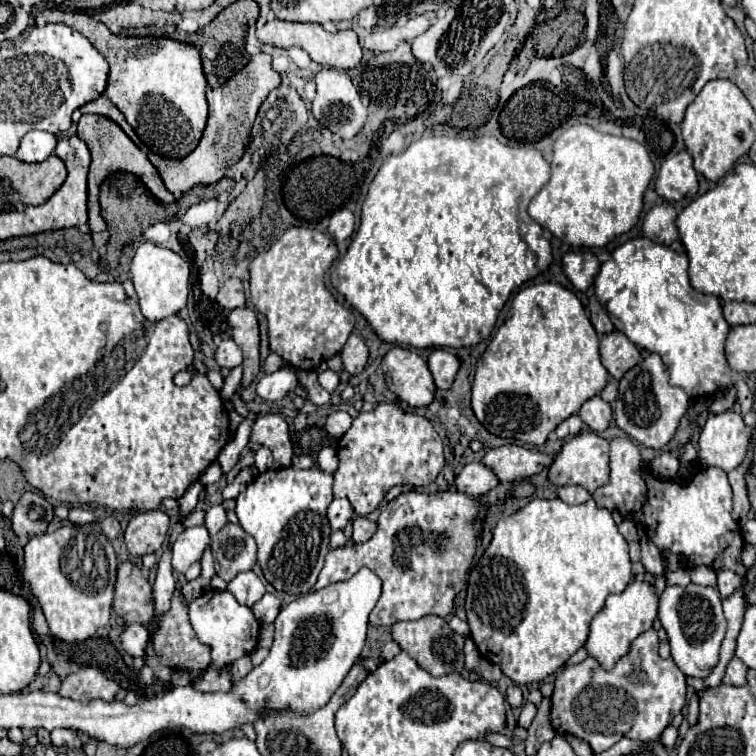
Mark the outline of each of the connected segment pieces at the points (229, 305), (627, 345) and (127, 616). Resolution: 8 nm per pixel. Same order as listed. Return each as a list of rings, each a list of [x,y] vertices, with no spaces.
[[[230,278],[222,284],[218,296],[216,296],[216,302],[220,308],[226,308],[226,310],[234,310],[234,308],[240,308],[244,306],[244,288],[242,288],[242,282],[238,278]]]
[[[616,330],[602,336],[600,356],[602,356],[602,364],[608,368],[610,376],[616,380],[620,380],[624,372],[634,368],[642,360],[642,352],[624,334]]]
[[[122,562],[118,566],[118,580],[114,590],[114,610],[126,622],[148,624],[154,616],[152,586],[142,576],[140,568],[132,562]]]

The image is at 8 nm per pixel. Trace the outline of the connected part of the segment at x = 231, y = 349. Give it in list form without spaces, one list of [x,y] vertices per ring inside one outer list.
[[[230,338],[224,340],[216,348],[216,356],[214,358],[216,358],[216,364],[220,368],[228,368],[228,370],[232,370],[232,368],[236,368],[236,366],[242,364],[242,352],[240,352],[240,348]]]

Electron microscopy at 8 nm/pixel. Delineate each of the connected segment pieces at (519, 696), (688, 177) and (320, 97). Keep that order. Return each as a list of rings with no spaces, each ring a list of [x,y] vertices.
[[[512,684],[506,691],[506,701],[512,707],[519,707],[523,704],[523,694],[520,688]]]
[[[678,152],[676,156],[664,160],[658,170],[654,190],[668,202],[694,196],[698,192],[698,178],[696,170],[692,168],[692,156],[688,152]]]
[[[322,68],[316,78],[316,98],[312,100],[314,118],[326,126],[332,134],[350,140],[360,128],[362,120],[358,120],[352,102],[358,100],[358,90],[348,78],[346,72],[338,72],[336,68]]]

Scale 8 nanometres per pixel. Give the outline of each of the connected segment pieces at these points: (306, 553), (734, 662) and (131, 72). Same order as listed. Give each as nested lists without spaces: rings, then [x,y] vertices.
[[[278,468],[260,474],[236,498],[238,524],[258,544],[258,564],[264,578],[280,592],[306,594],[312,590],[330,550],[326,508],[332,502],[332,474],[320,468]]]
[[[732,658],[726,666],[726,674],[724,674],[724,684],[732,684],[732,686],[742,686],[746,682],[746,670],[748,666],[740,660],[740,658]]]
[[[46,8],[36,16],[36,24],[62,22],[84,34],[110,64],[104,96],[126,116],[142,144],[162,158],[184,158],[200,142],[206,126],[206,76],[202,72],[200,54],[192,44],[172,38],[122,38],[114,36],[102,22],[86,12],[62,12],[62,8]]]

